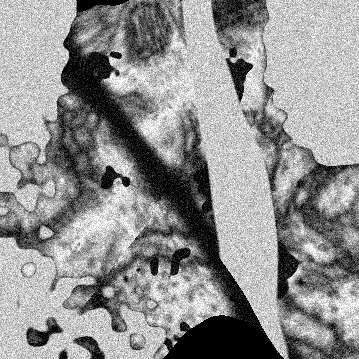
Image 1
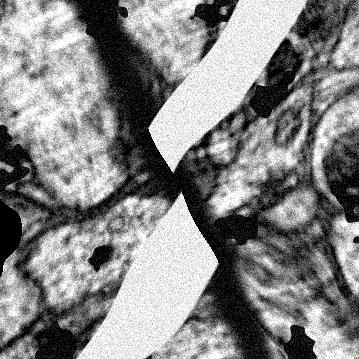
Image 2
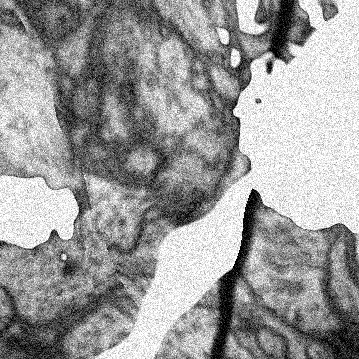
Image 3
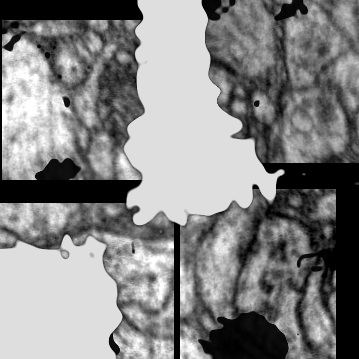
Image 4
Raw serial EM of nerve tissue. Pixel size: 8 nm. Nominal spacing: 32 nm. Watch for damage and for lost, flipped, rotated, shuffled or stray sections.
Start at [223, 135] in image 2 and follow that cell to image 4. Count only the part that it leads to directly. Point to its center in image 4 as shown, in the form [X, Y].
[263, 108]

